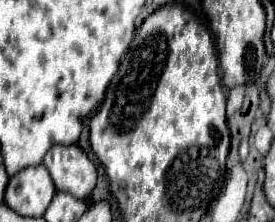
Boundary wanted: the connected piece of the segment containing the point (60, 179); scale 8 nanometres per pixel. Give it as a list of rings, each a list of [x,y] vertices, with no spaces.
[[[53,146],[43,166],[49,170],[57,190],[69,192],[79,200],[87,200],[97,184],[95,164],[77,146]]]

